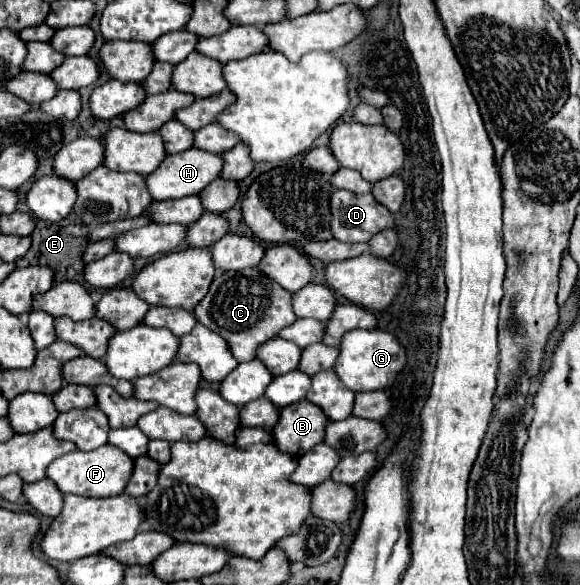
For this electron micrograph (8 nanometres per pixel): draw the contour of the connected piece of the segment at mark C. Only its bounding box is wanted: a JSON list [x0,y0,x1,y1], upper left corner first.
[195,269,297,361]

